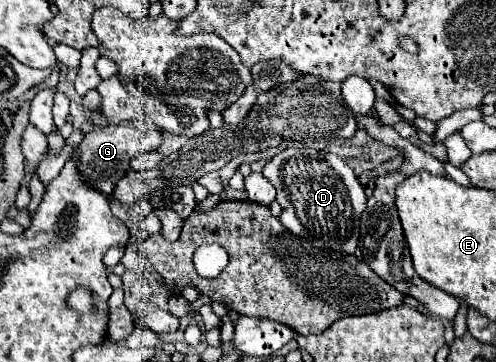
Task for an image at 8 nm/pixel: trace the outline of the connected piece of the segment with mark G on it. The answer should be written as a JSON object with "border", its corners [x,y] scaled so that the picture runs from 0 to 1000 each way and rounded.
{"border":[[[276,331],[276,337],[256,337],[256,343],[224,343],[216,354],[204,359],[188,359],[179,370],[171,370],[167,392],[159,398],[159,470],[167,475],[167,492],[175,497],[175,508],[183,508],[188,519],[204,525],[212,541],[220,541],[232,519],[232,508],[252,486],[252,475],[264,459],[268,431],[284,425],[284,420],[304,420],[317,414],[329,392],[325,376],[325,354],[317,354],[304,337],[292,331]]]}

